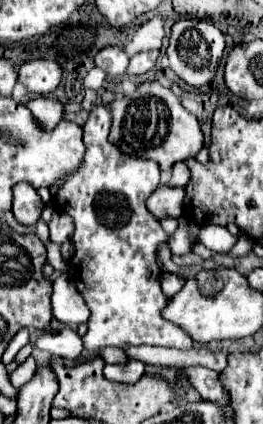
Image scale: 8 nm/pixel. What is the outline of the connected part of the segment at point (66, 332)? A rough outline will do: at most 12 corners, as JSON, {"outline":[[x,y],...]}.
{"outline":[[72,328],[46,332],[36,348],[56,360],[76,360],[82,336]]}

